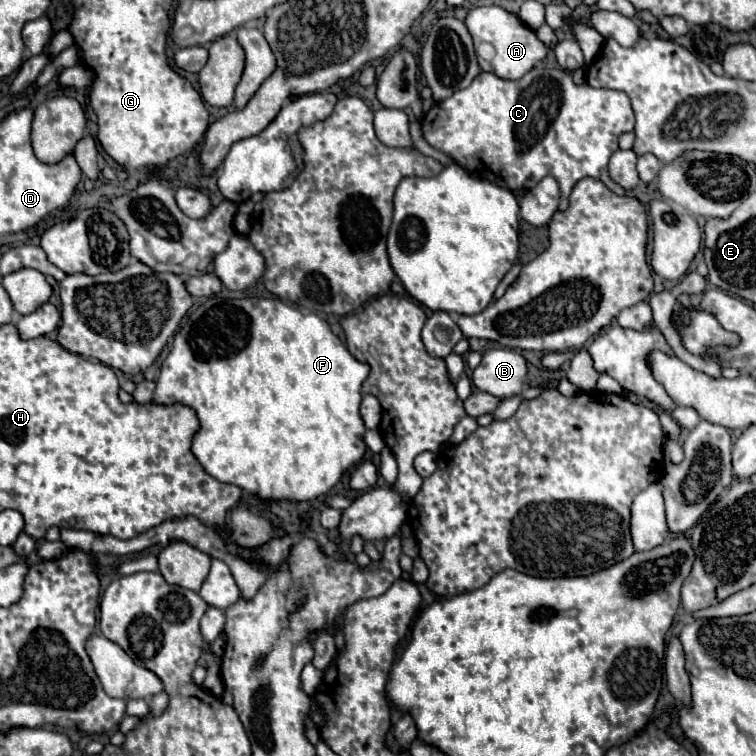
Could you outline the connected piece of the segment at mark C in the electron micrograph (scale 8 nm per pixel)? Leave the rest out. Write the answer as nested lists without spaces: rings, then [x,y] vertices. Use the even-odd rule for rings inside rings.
[[[536,65],[522,79],[506,81],[494,73],[480,73],[470,87],[456,91],[452,97],[434,103],[422,121],[424,139],[434,147],[450,155],[458,165],[470,173],[488,179],[510,191],[532,189],[548,173],[558,181],[562,199],[560,211],[568,209],[568,195],[572,187],[582,177],[594,177],[602,181],[616,195],[626,195],[626,191],[608,177],[608,159],[618,149],[618,137],[624,131],[634,129],[634,111],[630,107],[628,95],[612,89],[594,89],[576,85],[572,75],[564,69]]]

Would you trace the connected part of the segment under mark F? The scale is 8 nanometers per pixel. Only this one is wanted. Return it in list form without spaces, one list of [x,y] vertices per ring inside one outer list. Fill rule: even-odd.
[[[212,295],[206,301],[202,301],[198,307],[194,307],[194,311],[188,313],[184,325],[178,329],[172,351],[162,363],[162,373],[156,381],[156,391],[154,391],[152,403],[156,403],[156,405],[180,403],[180,405],[188,405],[190,409],[194,409],[198,421],[200,421],[200,429],[196,431],[196,435],[192,439],[192,453],[196,455],[196,459],[200,461],[204,471],[208,475],[212,475],[214,479],[218,479],[222,483],[238,485],[240,489],[244,489],[252,495],[258,495],[260,499],[310,501],[310,499],[316,499],[318,495],[324,495],[326,491],[330,491],[342,477],[344,469],[356,465],[366,451],[366,443],[362,439],[366,427],[360,417],[360,401],[362,401],[360,387],[362,387],[362,381],[368,377],[368,371],[370,371],[370,367],[366,363],[356,361],[350,355],[350,351],[342,345],[342,341],[330,331],[330,325],[324,319],[320,319],[316,313],[302,313],[300,309],[286,305],[280,299],[266,299],[266,297],[222,299],[222,297]]]

